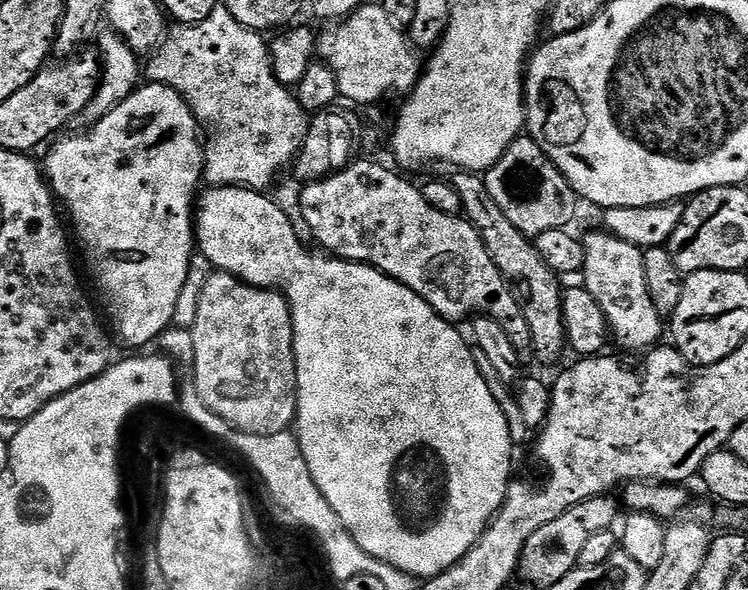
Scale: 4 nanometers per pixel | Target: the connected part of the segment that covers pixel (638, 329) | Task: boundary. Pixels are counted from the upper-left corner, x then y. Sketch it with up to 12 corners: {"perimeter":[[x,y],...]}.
{"perimeter":[[603,230],[585,235],[582,284],[611,339],[651,349],[662,317],[643,251]]}

